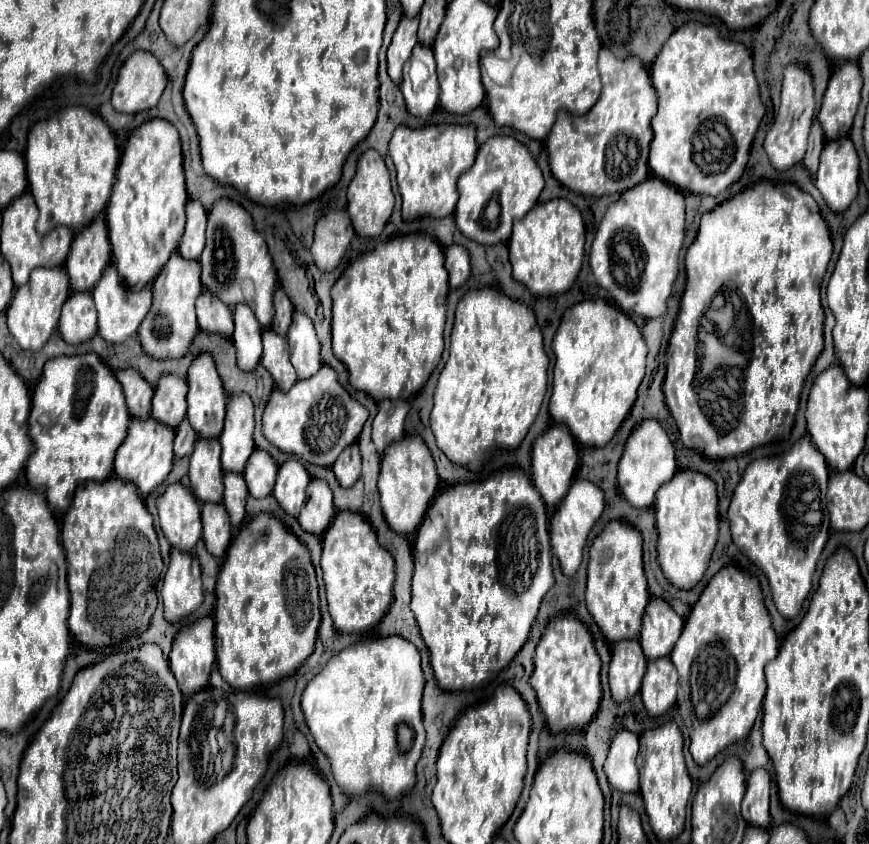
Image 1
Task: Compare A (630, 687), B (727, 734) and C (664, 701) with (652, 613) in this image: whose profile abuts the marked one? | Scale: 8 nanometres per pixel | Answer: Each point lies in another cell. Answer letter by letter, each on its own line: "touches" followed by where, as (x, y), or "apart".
A: touches (642, 649)
B: touches (679, 636)
C: touches (658, 658)

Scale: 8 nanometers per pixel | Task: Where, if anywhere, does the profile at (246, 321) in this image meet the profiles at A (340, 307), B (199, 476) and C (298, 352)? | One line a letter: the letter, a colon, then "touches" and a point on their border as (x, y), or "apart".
A: apart
B: apart
C: apart

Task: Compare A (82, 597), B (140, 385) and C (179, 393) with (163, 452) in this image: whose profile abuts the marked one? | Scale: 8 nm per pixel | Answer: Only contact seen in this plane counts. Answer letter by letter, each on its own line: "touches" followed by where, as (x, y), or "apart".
A: touches (130, 483)
B: touches (139, 417)
C: touches (162, 422)

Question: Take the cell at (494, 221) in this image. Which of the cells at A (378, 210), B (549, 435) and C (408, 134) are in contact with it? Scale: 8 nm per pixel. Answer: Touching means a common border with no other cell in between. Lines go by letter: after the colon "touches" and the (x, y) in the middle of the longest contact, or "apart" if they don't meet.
A: apart
B: apart
C: touches (459, 177)

